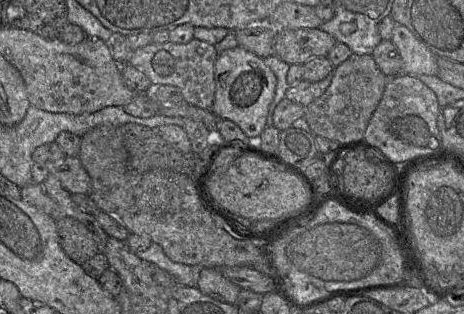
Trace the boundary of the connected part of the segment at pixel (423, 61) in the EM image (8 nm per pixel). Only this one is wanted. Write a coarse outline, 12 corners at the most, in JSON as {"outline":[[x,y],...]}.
{"outline":[[395,25],[392,42],[401,74],[437,76],[438,57],[406,26]]}

